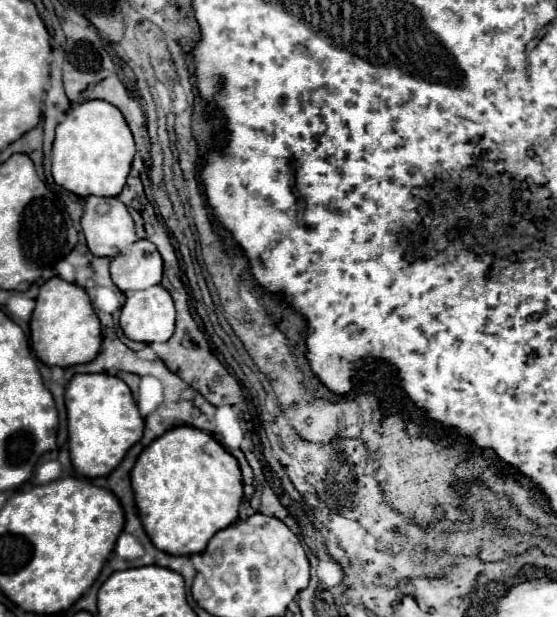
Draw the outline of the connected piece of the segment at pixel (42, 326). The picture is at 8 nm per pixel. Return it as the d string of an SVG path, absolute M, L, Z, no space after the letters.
M59 277L49 279L37 295L37 305L29 323L31 345L35 355L49 367L71 367L89 363L97 357L101 347L101 323L93 311L89 295L75 283Z

